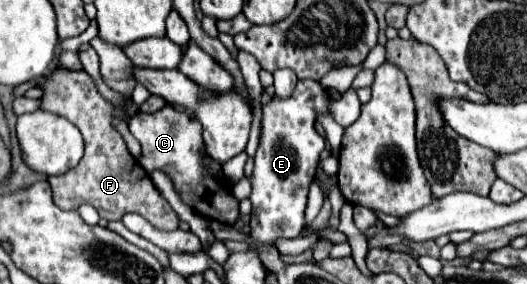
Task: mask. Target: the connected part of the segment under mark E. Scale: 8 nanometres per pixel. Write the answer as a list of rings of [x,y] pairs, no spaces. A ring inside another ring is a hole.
[[[299,80],[287,100],[273,96],[263,104],[261,138],[251,174],[251,236],[255,242],[273,244],[277,238],[297,238],[305,226],[305,206],[311,182],[317,176],[319,156],[325,148],[325,138],[317,134],[315,120],[319,114],[331,114],[337,122],[353,122],[359,116],[361,102],[355,90],[347,90],[339,100],[329,100],[327,88],[317,80]]]

